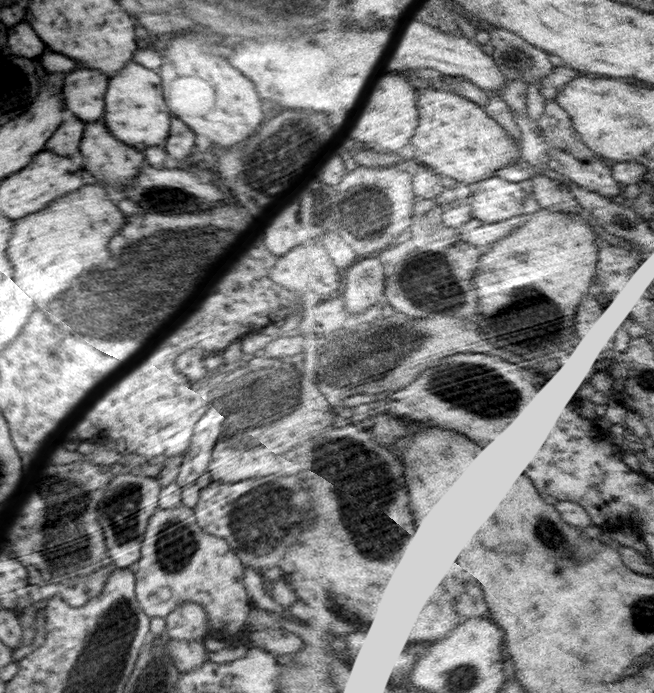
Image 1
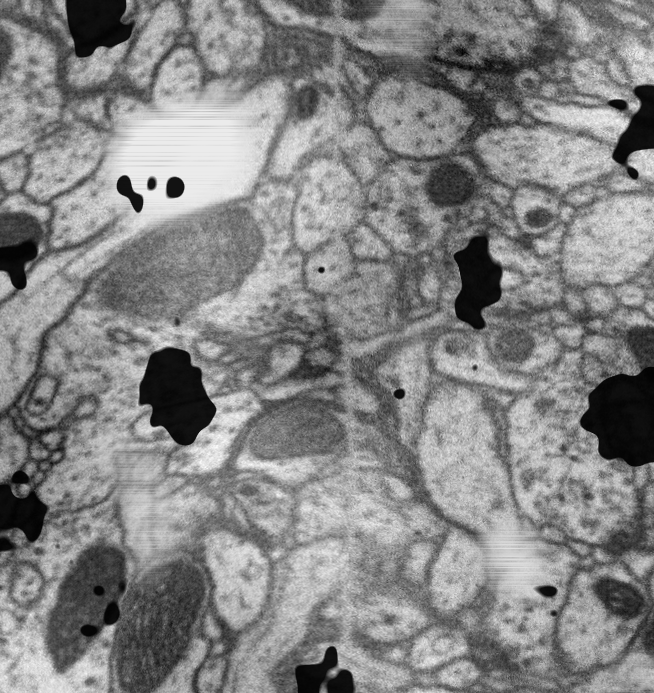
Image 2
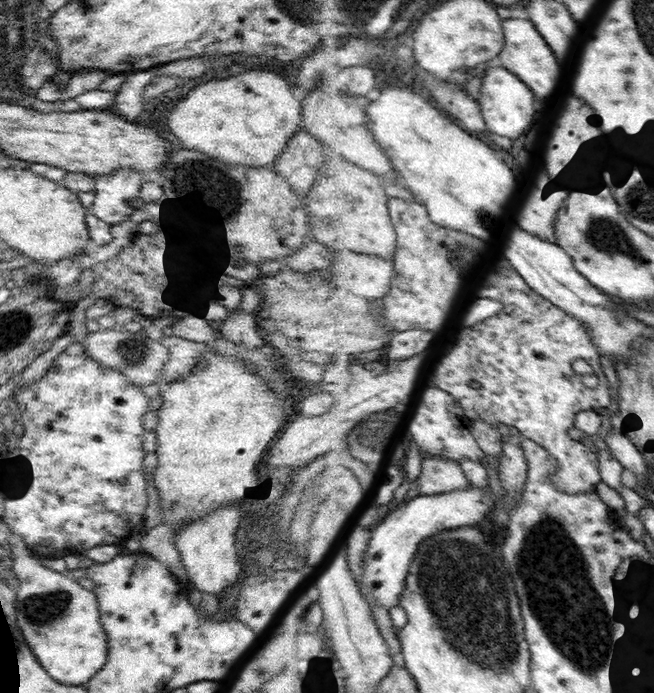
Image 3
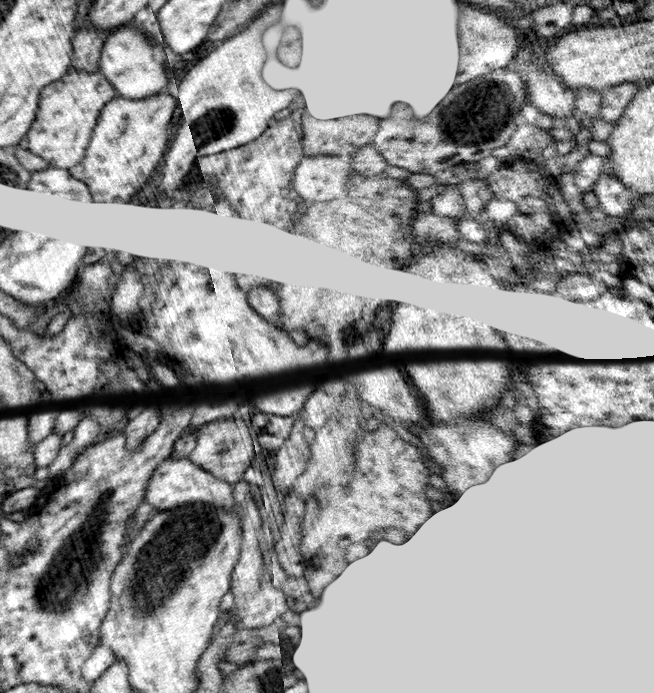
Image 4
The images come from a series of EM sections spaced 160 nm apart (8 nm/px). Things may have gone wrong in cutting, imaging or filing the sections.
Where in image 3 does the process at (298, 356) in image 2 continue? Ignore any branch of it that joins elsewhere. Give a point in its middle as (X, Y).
(405, 344)

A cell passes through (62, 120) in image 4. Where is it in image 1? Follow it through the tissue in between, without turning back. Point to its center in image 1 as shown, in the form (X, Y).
(27, 192)

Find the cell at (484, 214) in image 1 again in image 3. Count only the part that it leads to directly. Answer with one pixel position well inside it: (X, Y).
(109, 192)

